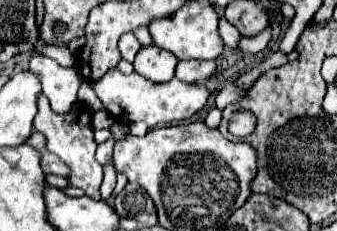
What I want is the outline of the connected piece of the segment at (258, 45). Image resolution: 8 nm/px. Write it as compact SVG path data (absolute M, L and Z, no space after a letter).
M266 28L264 32L260 32L258 36L252 36L252 38L242 38L240 40L240 50L242 52L248 52L248 54L258 54L266 48L270 40L270 28Z

